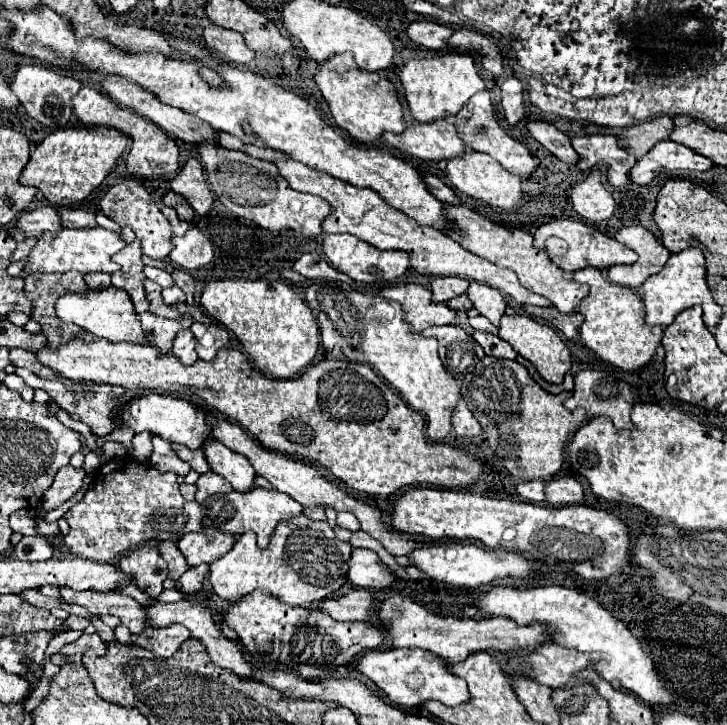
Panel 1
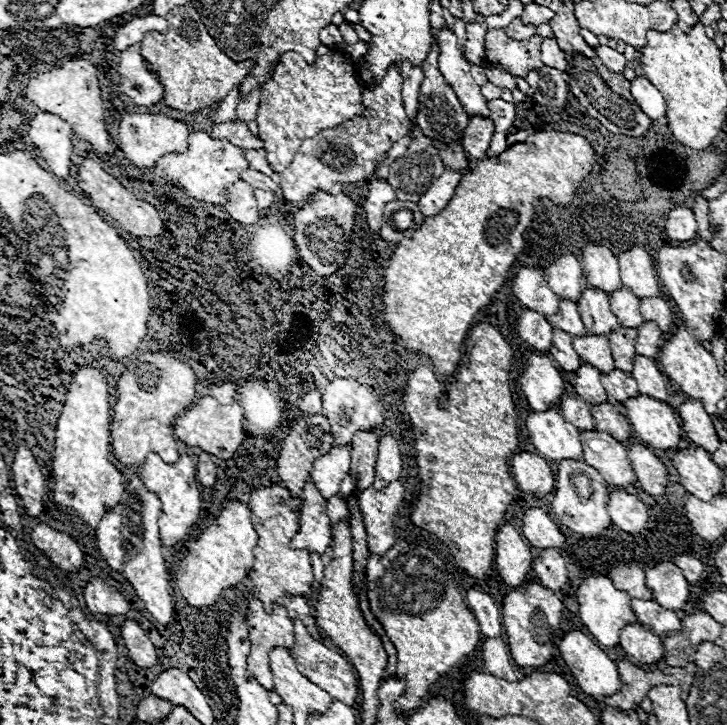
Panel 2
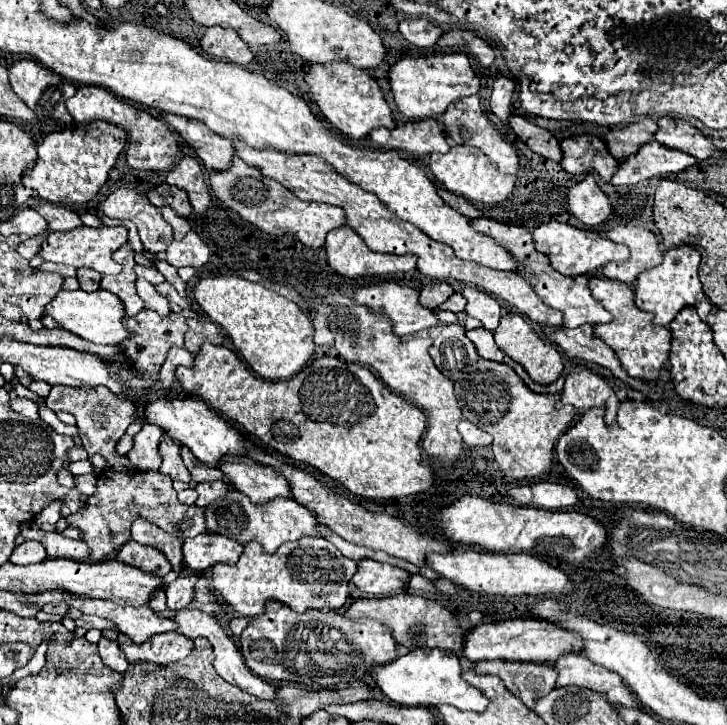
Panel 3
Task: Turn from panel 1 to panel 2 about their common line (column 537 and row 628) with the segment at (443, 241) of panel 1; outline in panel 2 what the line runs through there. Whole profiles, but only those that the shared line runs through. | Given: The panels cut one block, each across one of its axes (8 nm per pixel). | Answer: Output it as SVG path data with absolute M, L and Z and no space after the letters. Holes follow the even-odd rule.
M292 620L292 624L294 624L294 648L290 648L288 652L290 652L290 656L294 656L294 660L296 660L296 664L298 664L298 670L300 670L310 682L314 682L314 684L318 684L322 690L330 692L330 696L332 696L334 700L342 700L344 704L352 706L354 700L356 700L356 696L358 696L358 682L356 682L354 674L352 674L352 666L350 666L340 654L328 650L322 642L314 640L314 638L308 634L306 626L304 626L300 620Z

